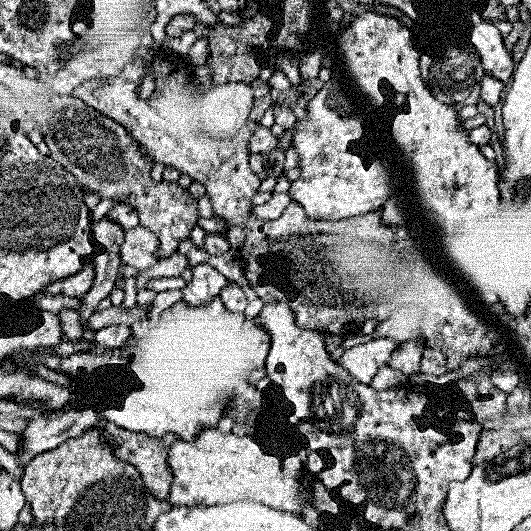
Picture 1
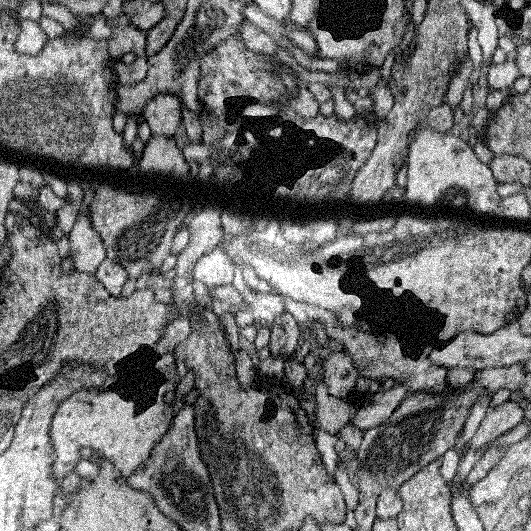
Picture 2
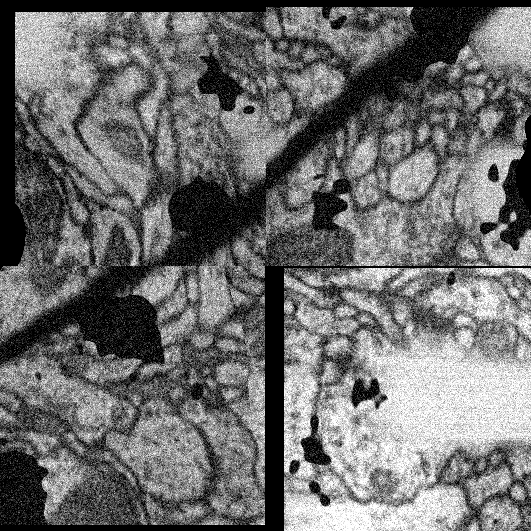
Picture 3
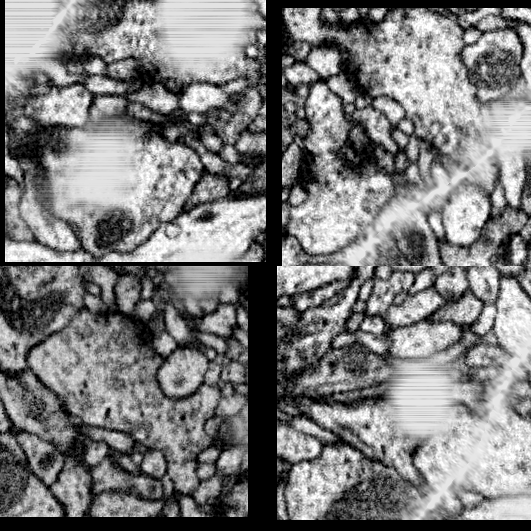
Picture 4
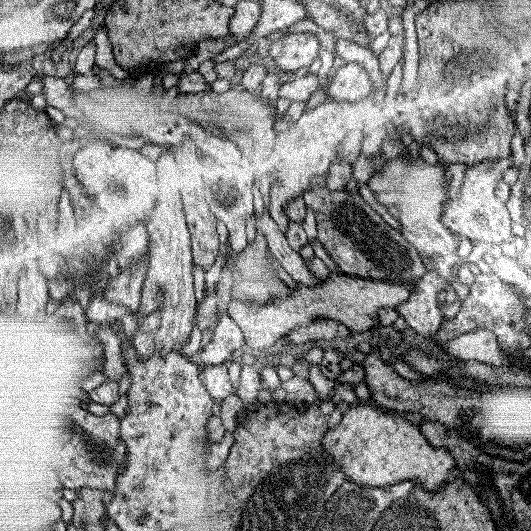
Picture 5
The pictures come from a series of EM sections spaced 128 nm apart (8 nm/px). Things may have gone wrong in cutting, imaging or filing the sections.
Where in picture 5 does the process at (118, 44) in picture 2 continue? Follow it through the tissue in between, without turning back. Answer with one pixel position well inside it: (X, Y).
(375, 23)

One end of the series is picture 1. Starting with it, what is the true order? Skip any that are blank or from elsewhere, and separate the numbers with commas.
1, 4, 3, 5, 2

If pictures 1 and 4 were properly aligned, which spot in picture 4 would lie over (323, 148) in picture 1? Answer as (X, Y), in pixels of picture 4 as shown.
(308, 175)

